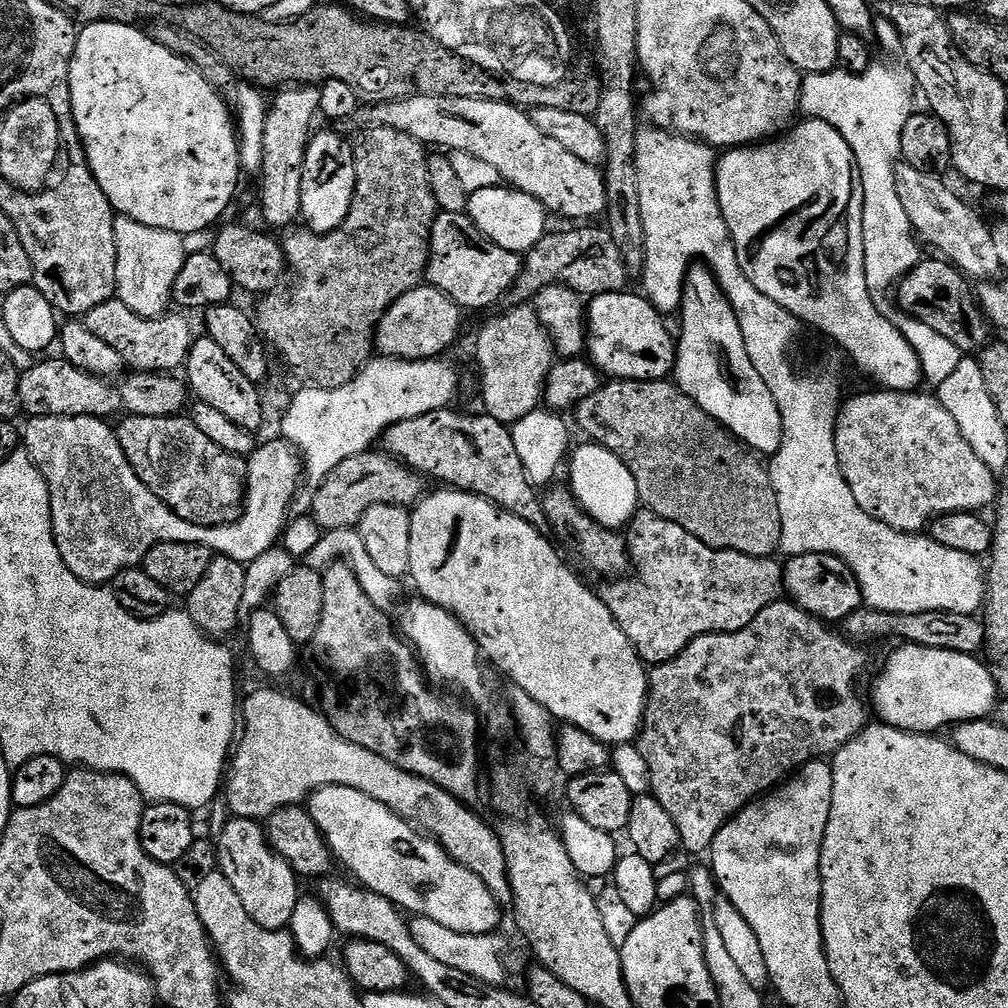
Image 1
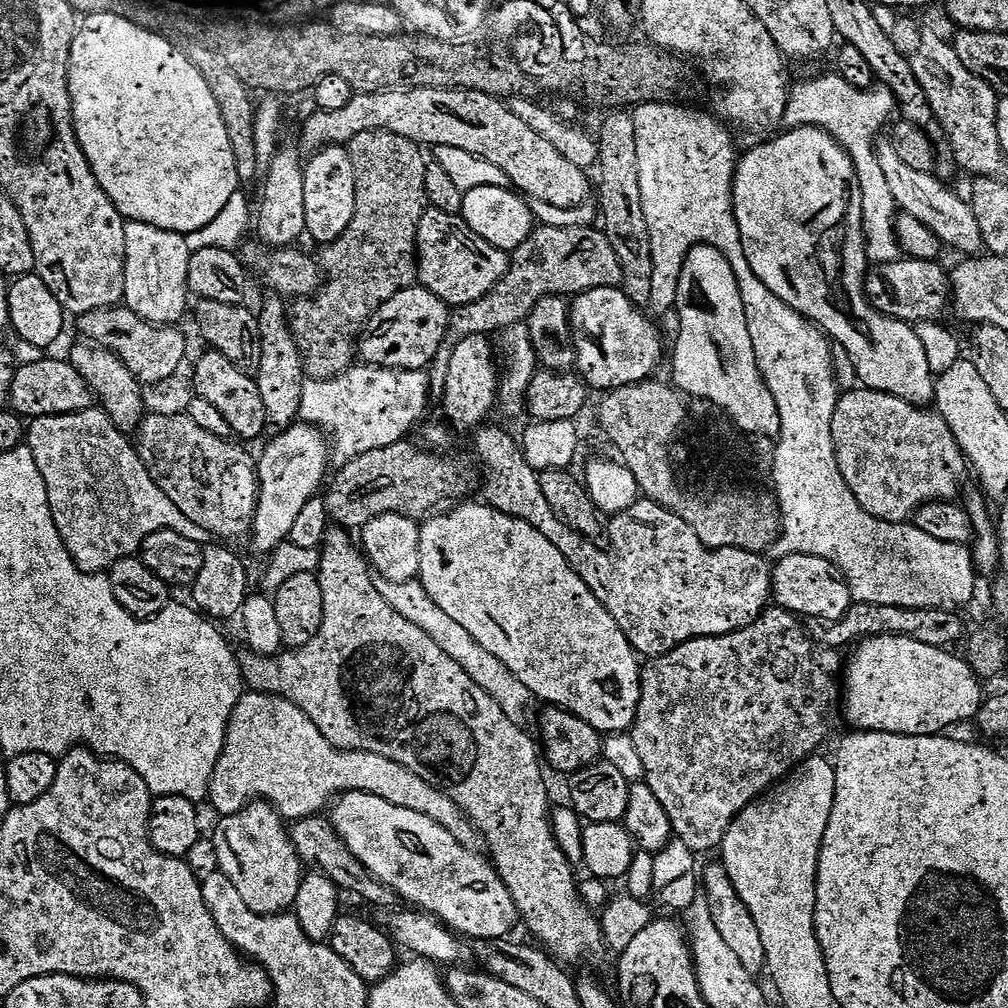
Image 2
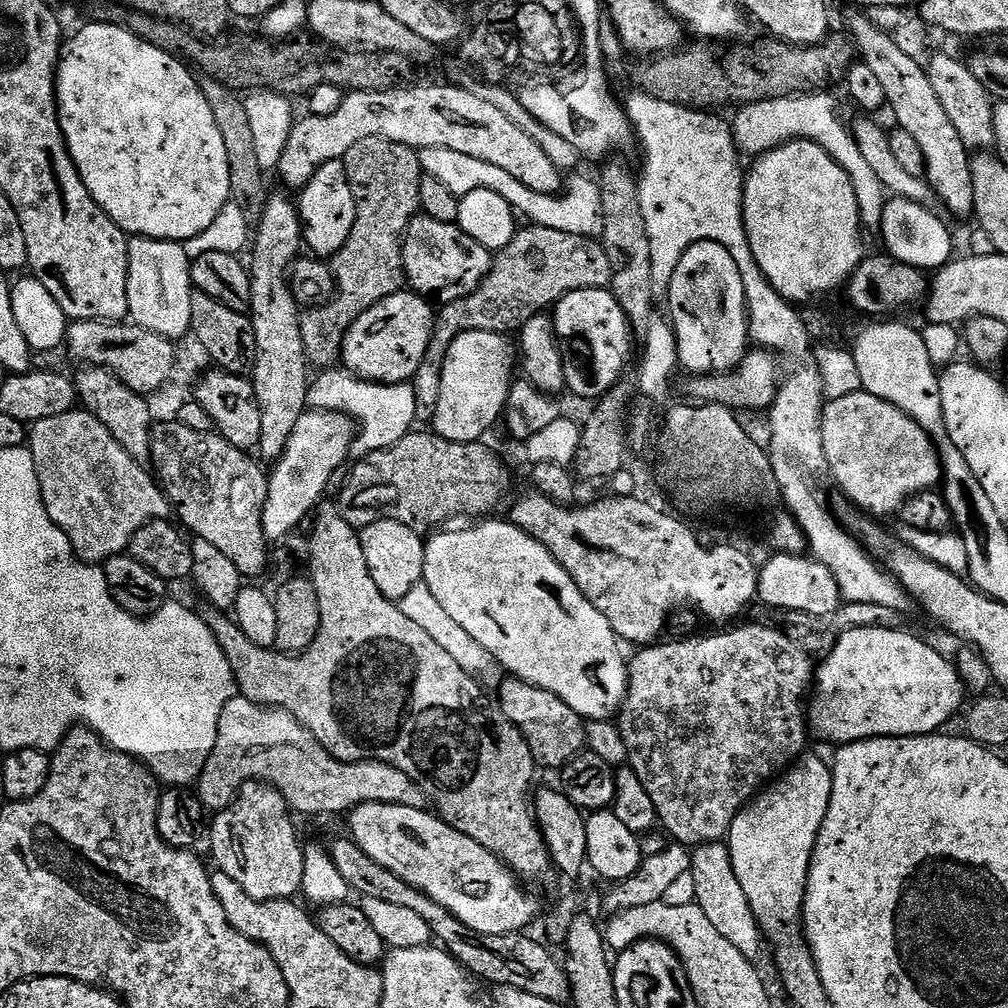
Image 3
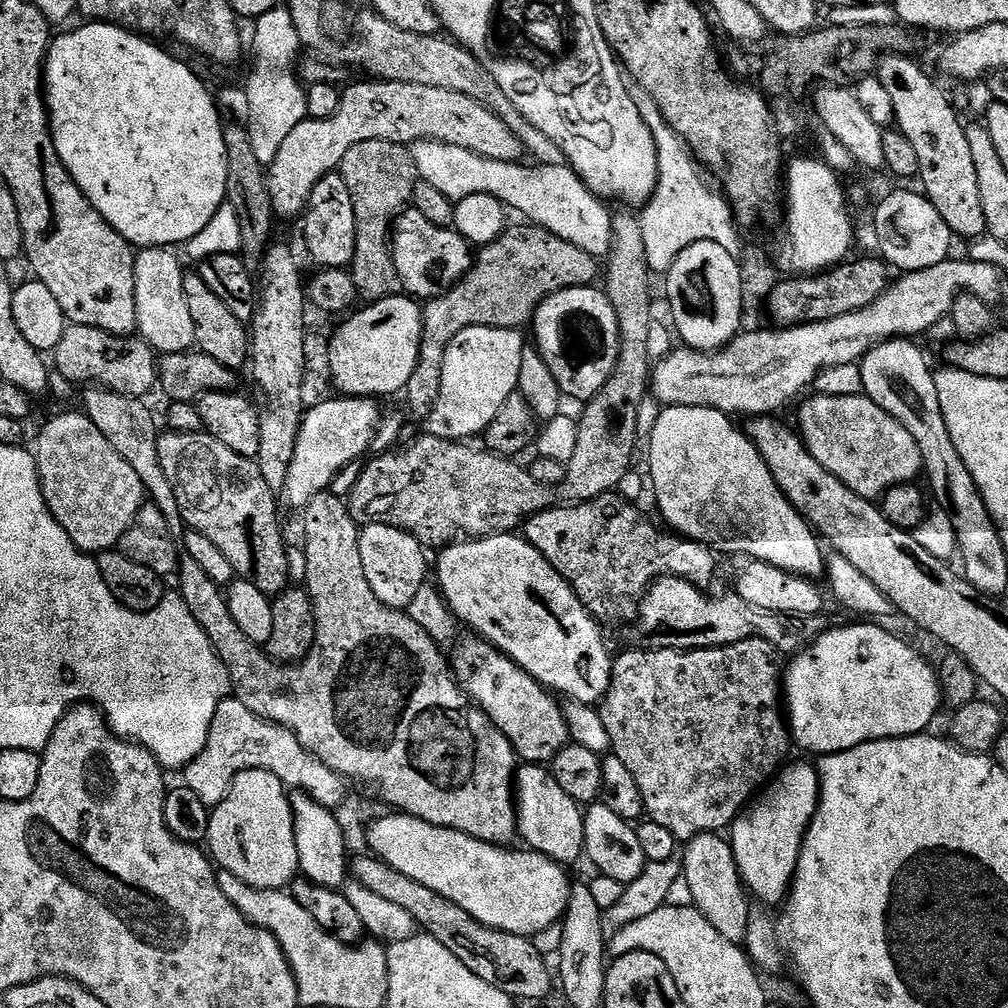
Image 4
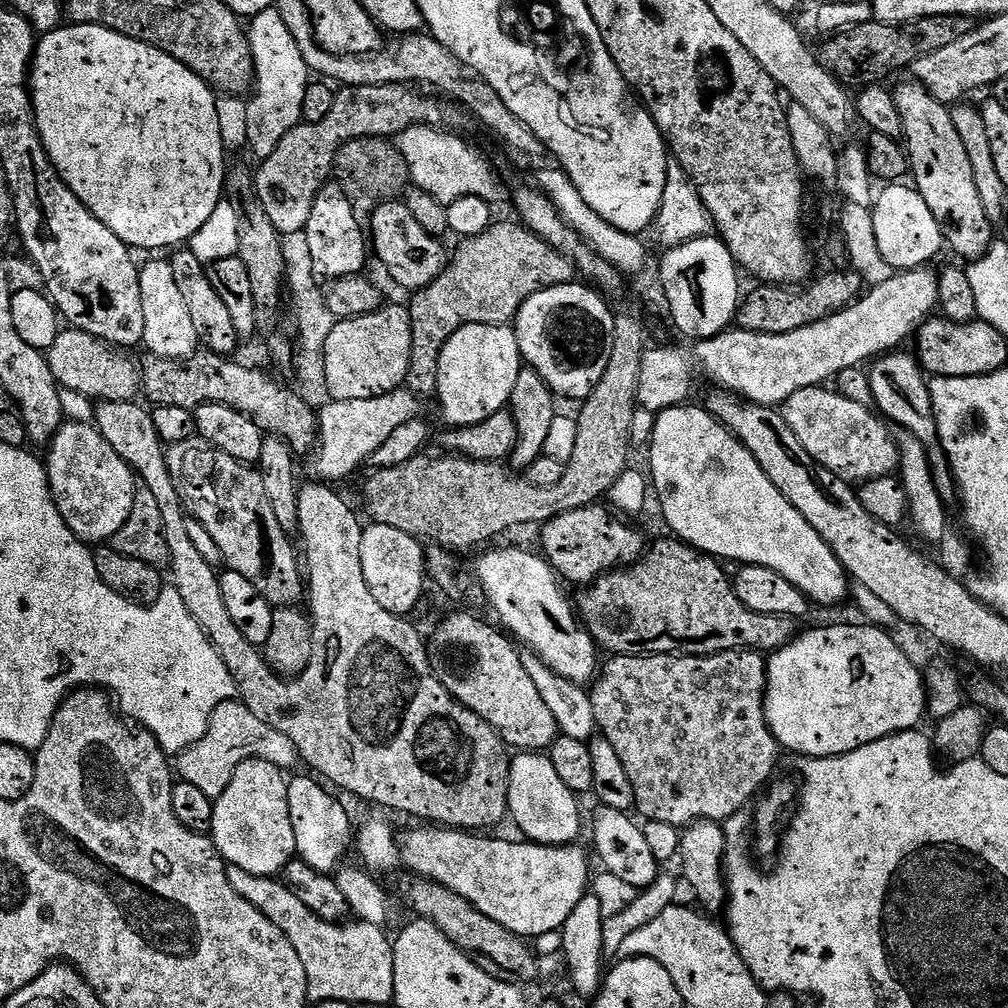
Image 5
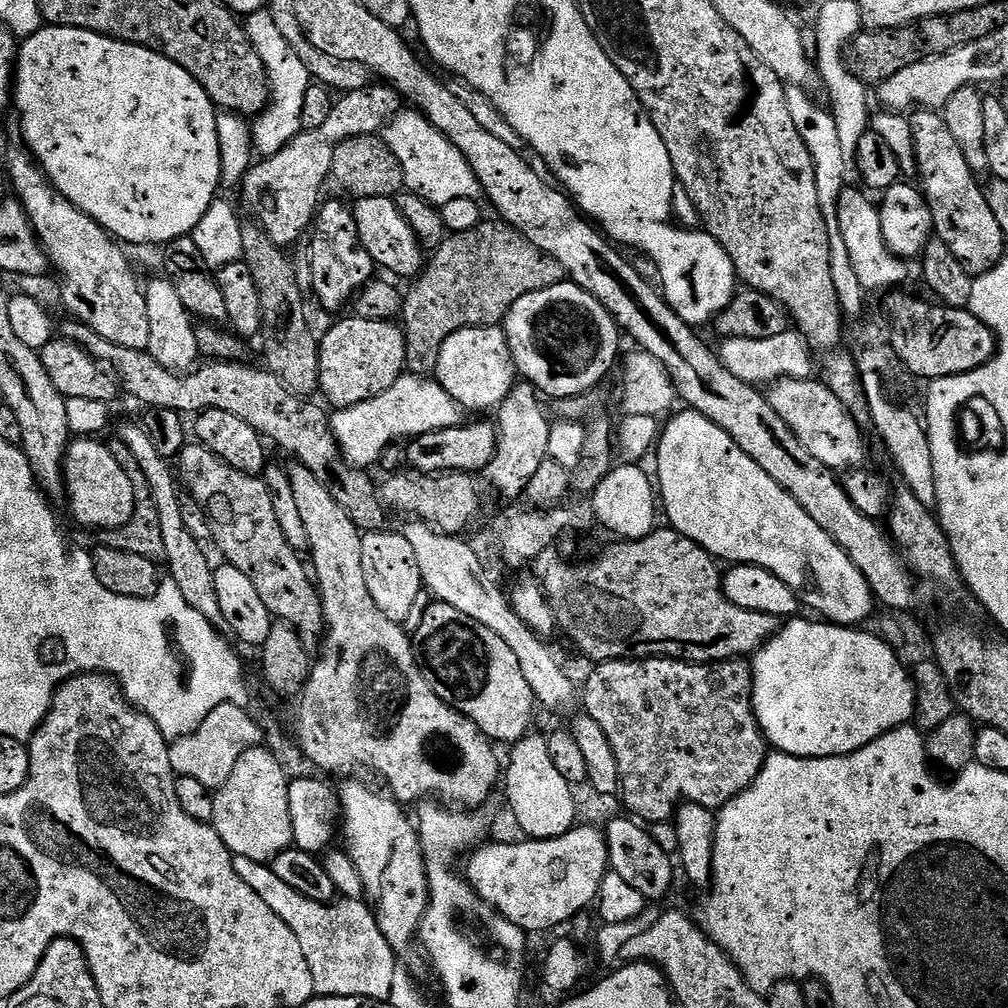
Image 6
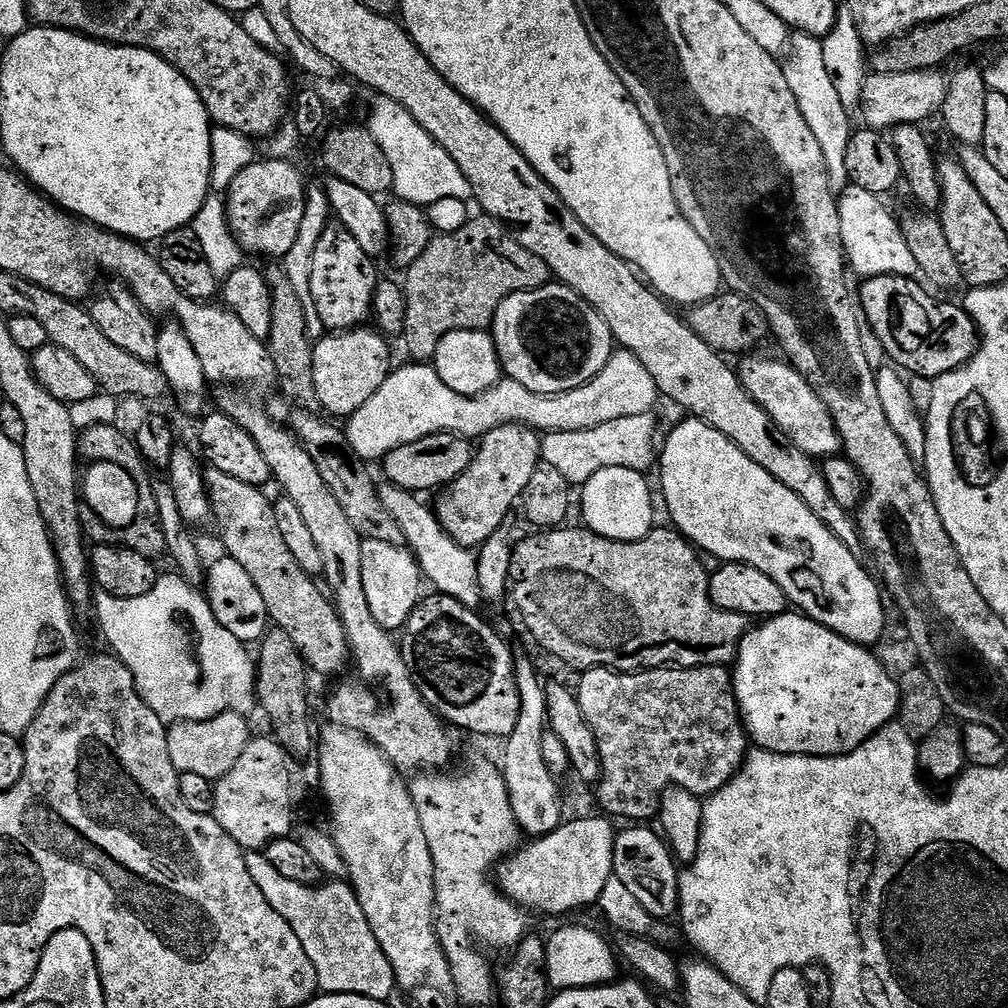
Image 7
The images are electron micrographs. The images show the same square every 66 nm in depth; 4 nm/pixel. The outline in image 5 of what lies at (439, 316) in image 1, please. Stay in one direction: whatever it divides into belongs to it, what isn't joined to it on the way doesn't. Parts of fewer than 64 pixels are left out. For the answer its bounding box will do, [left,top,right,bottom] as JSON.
[326,303,412,402]

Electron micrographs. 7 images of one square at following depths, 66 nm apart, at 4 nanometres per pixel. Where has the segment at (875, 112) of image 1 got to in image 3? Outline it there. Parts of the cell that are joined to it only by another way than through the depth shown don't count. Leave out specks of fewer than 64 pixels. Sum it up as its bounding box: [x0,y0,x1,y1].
[730,94,886,229]

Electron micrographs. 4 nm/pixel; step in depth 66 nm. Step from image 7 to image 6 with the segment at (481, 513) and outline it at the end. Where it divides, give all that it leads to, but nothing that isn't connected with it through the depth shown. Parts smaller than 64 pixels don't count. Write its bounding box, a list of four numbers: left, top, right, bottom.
[486,382,553,500]

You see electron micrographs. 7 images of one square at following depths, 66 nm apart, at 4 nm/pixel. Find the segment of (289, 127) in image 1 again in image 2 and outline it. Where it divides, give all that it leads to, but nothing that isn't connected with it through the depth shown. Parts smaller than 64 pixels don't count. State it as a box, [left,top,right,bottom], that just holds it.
[254,143,306,250]

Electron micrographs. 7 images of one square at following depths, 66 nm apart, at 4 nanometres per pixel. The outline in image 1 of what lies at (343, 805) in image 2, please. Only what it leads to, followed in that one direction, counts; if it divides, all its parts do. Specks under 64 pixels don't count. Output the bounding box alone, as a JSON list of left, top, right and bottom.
[306,786,502,936]

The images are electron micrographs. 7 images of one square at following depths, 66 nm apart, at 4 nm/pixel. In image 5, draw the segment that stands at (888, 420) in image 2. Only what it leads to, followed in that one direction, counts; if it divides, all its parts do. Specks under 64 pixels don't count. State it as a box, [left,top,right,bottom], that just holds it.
[782,386,900,482]

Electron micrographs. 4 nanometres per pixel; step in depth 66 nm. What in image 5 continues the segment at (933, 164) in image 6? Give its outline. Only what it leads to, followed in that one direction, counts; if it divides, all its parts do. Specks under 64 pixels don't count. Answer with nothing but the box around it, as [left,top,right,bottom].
[894,78,994,262]

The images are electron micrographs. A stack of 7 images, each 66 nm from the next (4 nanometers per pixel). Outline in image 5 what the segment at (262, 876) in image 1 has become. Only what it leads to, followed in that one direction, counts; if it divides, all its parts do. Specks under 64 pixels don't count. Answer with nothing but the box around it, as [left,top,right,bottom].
[212,760,296,877]

